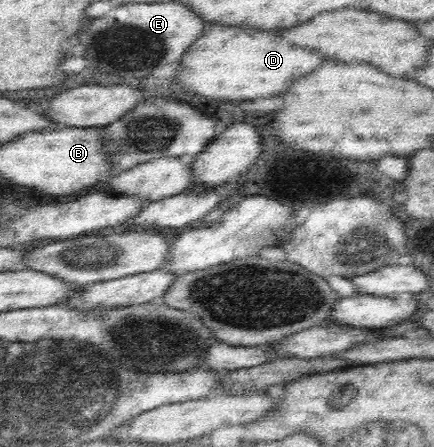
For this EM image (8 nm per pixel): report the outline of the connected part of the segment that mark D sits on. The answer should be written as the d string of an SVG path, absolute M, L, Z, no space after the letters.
M209 23L205 25L203 35L195 40L188 51L182 55L179 63L182 71L175 80L180 81L185 89L194 91L202 97L208 97L208 99L230 99L230 101L262 99L262 97L274 97L274 95L284 93L284 89L288 89L288 85L298 81L300 77L316 71L326 61L326 56L320 52L290 47L290 43L284 41L276 30L253 29L246 25Z

